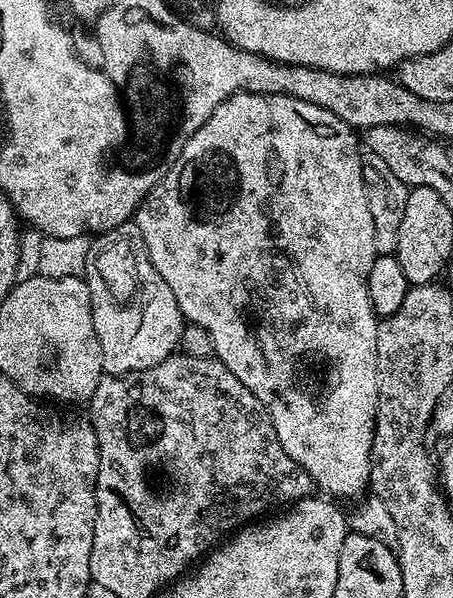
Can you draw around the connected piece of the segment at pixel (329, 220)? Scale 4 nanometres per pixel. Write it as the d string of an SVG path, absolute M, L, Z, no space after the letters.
M234 93L225 103L193 131L188 141L182 142L178 160L187 161L179 169L179 178L171 185L170 176L162 177L147 193L133 218L135 226L145 239L145 247L153 267L173 287L177 307L190 324L205 327L213 339L214 356L219 358L269 411L277 439L285 447L285 455L299 464L311 476L312 486L328 498L355 497L368 492L371 484L371 448L375 430L375 408L379 402L379 372L377 371L377 331L380 318L369 303L369 267L376 259L373 247L373 215L369 215L369 199L365 199L363 182L363 153L361 141L337 115L305 103L305 99L290 97L287 93Z

